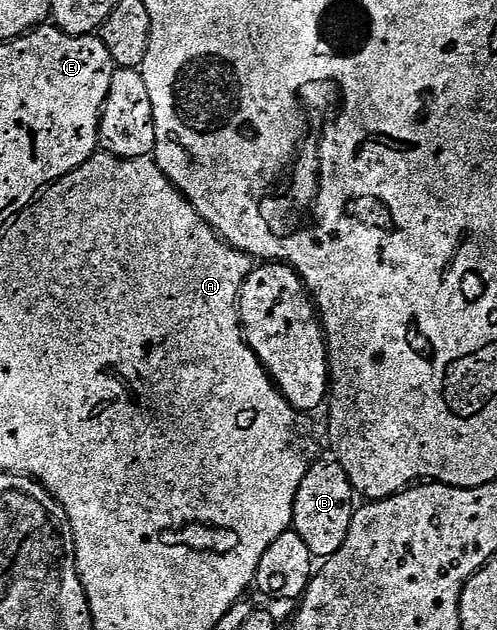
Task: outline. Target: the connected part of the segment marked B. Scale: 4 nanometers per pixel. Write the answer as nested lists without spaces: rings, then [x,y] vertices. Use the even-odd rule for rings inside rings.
[[[337,461],[330,463],[311,462],[306,475],[300,481],[294,498],[294,521],[292,530],[304,545],[308,545],[311,556],[329,557],[337,553],[350,528],[356,510],[356,492],[348,481],[344,469]]]

